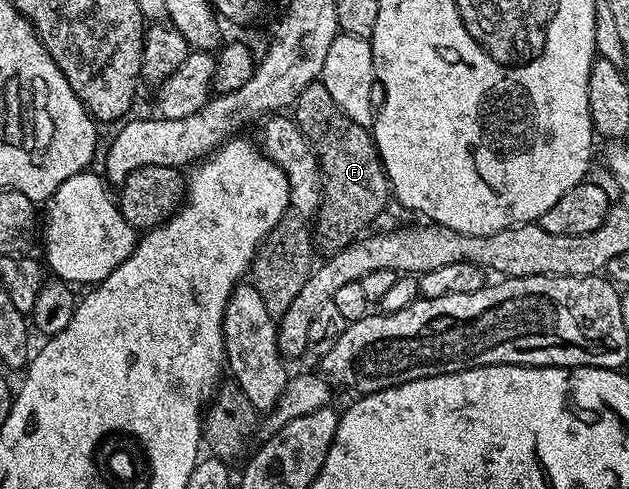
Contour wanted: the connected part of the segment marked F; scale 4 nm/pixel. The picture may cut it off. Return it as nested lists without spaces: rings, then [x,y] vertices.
[[[322,80],[309,84],[301,96],[297,96],[293,107],[295,123],[309,140],[319,157],[319,171],[323,173],[323,201],[317,215],[317,234],[331,245],[342,248],[351,245],[361,232],[387,206],[392,197],[387,173],[379,159],[372,131],[357,124],[337,108],[329,88]]]

